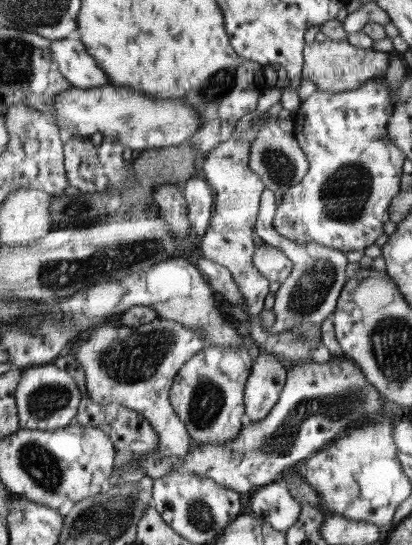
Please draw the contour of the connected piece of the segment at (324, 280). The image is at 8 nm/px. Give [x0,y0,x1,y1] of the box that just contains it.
[255,189,346,334]

